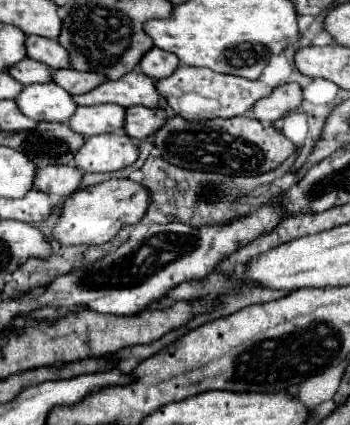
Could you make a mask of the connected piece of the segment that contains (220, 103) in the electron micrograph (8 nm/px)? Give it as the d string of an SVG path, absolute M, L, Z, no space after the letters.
M178 66L172 76L156 82L156 90L166 98L168 106L182 118L188 120L208 120L208 118L234 118L244 116L254 106L258 98L264 98L272 92L260 80L246 80L228 74L212 74L212 70L196 68L196 66Z

